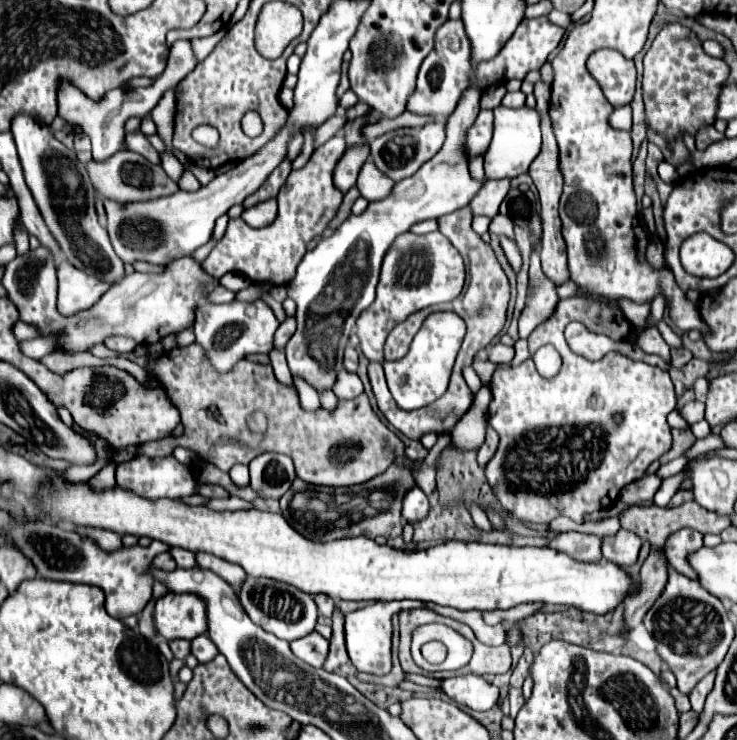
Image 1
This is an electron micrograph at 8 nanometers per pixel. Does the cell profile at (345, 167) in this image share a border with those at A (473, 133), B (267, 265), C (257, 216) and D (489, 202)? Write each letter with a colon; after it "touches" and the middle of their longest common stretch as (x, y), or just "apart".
A: apart
B: touches (334, 170)
C: apart
D: apart

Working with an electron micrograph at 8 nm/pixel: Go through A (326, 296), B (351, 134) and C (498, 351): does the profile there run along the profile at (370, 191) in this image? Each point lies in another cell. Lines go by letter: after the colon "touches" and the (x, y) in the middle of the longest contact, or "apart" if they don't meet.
A: touches (384, 196)
B: apart
C: apart

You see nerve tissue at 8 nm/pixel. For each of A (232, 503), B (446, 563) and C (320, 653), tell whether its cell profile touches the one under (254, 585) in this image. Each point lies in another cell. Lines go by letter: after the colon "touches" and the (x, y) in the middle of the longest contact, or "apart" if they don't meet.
A: apart
B: touches (282, 582)
C: touches (302, 636)

